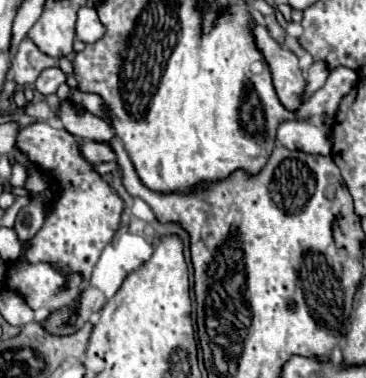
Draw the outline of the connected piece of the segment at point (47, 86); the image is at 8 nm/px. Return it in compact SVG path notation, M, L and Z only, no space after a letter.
M41 75L41 79L35 81L35 87L43 95L53 95L61 83L65 83L65 75Z

